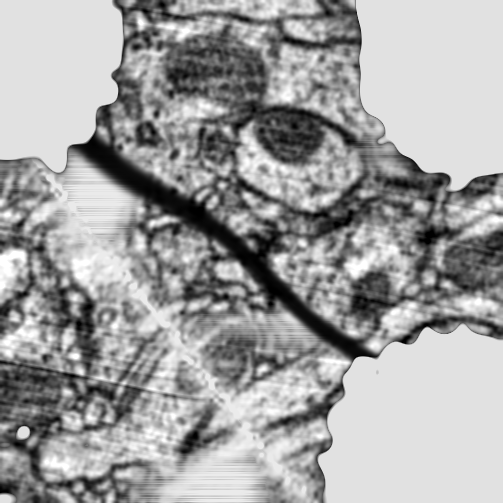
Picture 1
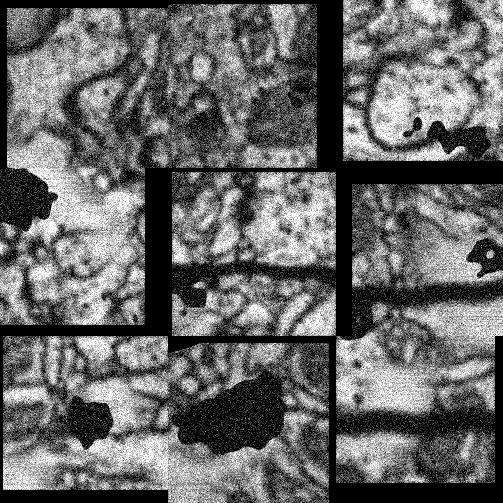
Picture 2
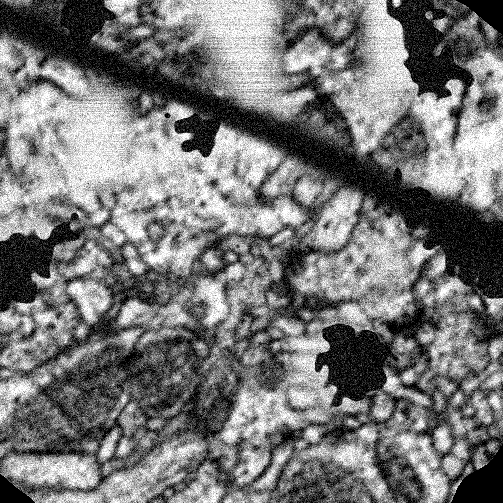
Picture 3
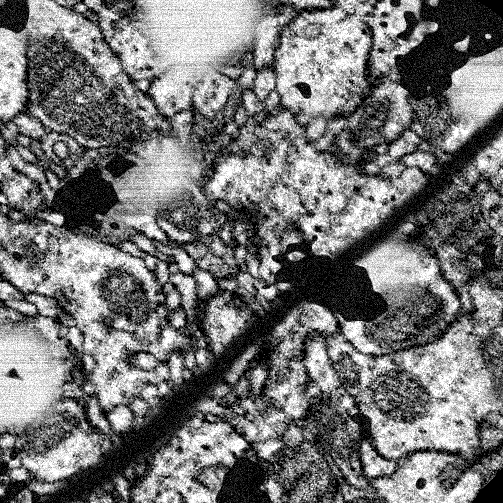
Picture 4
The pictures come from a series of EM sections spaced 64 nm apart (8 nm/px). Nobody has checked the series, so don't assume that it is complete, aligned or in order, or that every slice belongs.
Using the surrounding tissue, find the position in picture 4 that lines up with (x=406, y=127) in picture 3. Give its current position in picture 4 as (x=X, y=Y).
(x=424, y=396)

